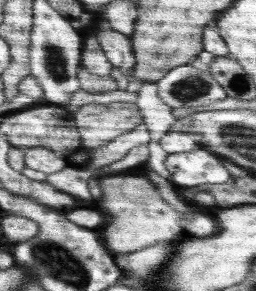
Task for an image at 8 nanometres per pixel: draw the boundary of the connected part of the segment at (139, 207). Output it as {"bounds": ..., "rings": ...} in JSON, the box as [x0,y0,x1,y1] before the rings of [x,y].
{"bounds":[98,175,186,253],"rings":[[[104,175],[100,177],[100,187],[102,187],[100,199],[104,203],[98,203],[98,207],[106,209],[105,215],[114,216],[114,219],[106,225],[101,238],[106,239],[104,244],[116,253],[132,253],[158,241],[170,239],[172,237],[170,225],[160,215],[176,215],[176,235],[180,235],[180,231],[186,229],[184,217],[174,207],[164,203],[164,199],[158,195],[159,188],[154,187],[142,175]]]}

